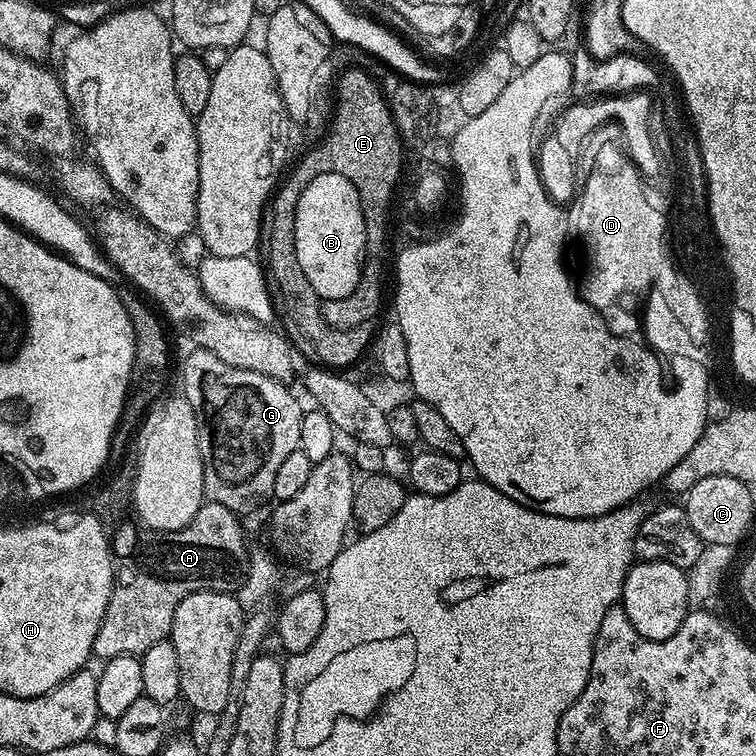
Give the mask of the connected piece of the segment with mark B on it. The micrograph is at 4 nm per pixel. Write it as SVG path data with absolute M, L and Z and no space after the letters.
M318 174L314 182L302 190L294 209L294 246L298 250L298 266L306 274L306 282L324 300L341 300L352 294L359 284L361 265L365 259L364 226L360 195L342 174Z

